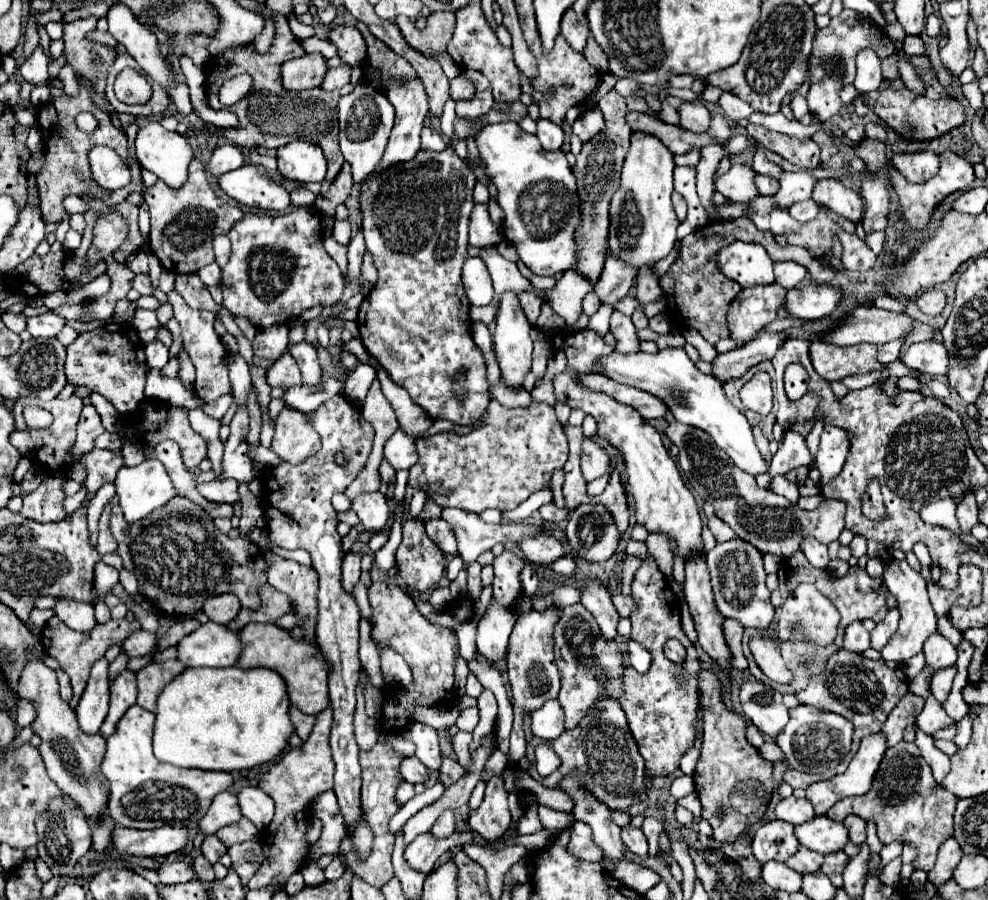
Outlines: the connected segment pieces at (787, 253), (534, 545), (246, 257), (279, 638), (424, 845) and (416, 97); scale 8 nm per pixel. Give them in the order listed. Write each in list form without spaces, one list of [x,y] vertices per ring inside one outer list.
[[[736,218],[736,220],[726,220],[726,222],[720,220],[720,222],[712,222],[712,224],[698,228],[696,232],[688,234],[682,240],[680,258],[668,268],[668,272],[662,276],[660,284],[662,284],[664,294],[666,294],[666,312],[674,320],[674,324],[684,326],[684,328],[696,328],[704,336],[704,340],[710,344],[716,344],[718,340],[728,338],[726,312],[730,308],[730,302],[742,290],[736,280],[730,280],[724,274],[720,274],[720,268],[716,264],[718,250],[736,242],[736,240],[762,244],[768,250],[768,254],[774,254],[774,262],[792,260],[792,262],[802,264],[810,272],[812,280],[816,280],[816,282],[830,282],[836,276],[836,272],[832,268],[820,266],[820,262],[804,248],[792,246],[792,244],[786,248],[780,248],[774,242],[772,232],[758,230],[748,218]]]
[[[544,536],[526,538],[518,546],[524,552],[524,558],[528,558],[532,564],[538,564],[538,566],[548,566],[566,554],[560,542],[556,542],[554,538],[544,538]]]
[[[300,206],[300,208],[294,208],[290,212],[280,212],[276,216],[268,214],[268,212],[258,212],[258,214],[246,214],[240,222],[236,222],[236,226],[230,230],[230,240],[232,240],[232,256],[230,256],[230,262],[222,268],[222,282],[220,282],[220,288],[222,288],[222,294],[224,294],[224,306],[232,312],[232,314],[238,314],[238,316],[244,316],[250,324],[254,324],[256,328],[268,328],[268,326],[274,326],[274,324],[284,324],[288,322],[290,318],[298,318],[304,310],[312,308],[314,304],[318,306],[334,306],[336,302],[340,302],[342,298],[342,290],[344,290],[344,276],[338,268],[338,264],[326,254],[324,246],[322,246],[322,236],[324,236],[324,226],[322,226],[322,214],[312,208],[312,206]]]
[[[248,624],[242,632],[242,654],[238,660],[240,668],[272,668],[282,678],[286,678],[288,684],[288,696],[294,706],[298,706],[306,714],[320,714],[328,702],[328,674],[330,666],[316,642],[310,642],[306,638],[296,640],[288,630],[276,626],[276,624]]]
[[[470,832],[466,834],[454,834],[452,838],[448,840],[440,840],[436,842],[432,838],[432,834],[422,834],[420,838],[416,838],[404,852],[404,860],[408,862],[408,866],[416,872],[422,872],[422,874],[430,874],[436,866],[436,862],[440,860],[440,856],[444,856],[452,846],[456,844],[466,844],[470,842],[472,836]]]
[[[416,78],[412,82],[390,80],[388,86],[390,86],[388,100],[392,102],[392,106],[396,110],[396,120],[394,120],[394,128],[392,128],[386,152],[384,152],[382,160],[378,162],[378,166],[376,166],[376,170],[372,174],[382,174],[384,170],[388,170],[388,168],[392,168],[396,164],[410,162],[418,154],[418,150],[420,150],[420,132],[422,132],[422,126],[424,126],[424,118],[428,114],[428,98],[424,94],[424,86],[422,86],[420,78]]]

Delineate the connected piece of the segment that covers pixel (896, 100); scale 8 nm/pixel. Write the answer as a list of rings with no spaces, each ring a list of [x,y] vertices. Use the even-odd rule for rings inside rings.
[[[904,52],[902,54],[892,54],[888,56],[886,60],[882,60],[882,74],[884,78],[888,80],[888,86],[880,92],[880,98],[874,106],[874,112],[898,134],[902,134],[906,140],[932,140],[932,138],[938,138],[946,132],[950,132],[952,128],[964,124],[964,110],[960,106],[960,102],[956,98],[950,98],[946,94],[946,90],[942,88],[942,84],[936,80],[936,74],[932,70],[932,64],[928,60],[928,56],[916,56],[916,58],[908,58]],[[898,56],[906,58],[914,68],[916,72],[924,78],[926,82],[926,96],[916,96],[914,92],[910,92],[902,78],[900,78],[900,72],[898,72],[898,66],[896,66],[896,60]]]

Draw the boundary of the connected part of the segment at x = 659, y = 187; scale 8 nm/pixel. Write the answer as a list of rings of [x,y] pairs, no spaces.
[[[634,132],[630,140],[630,150],[622,166],[620,186],[610,202],[610,252],[624,262],[640,268],[646,264],[656,264],[672,248],[676,240],[678,218],[672,208],[672,152],[652,134]]]

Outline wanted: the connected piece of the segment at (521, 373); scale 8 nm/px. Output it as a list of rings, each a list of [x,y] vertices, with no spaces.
[[[504,292],[500,298],[500,310],[496,316],[496,334],[494,334],[494,352],[496,360],[502,370],[502,378],[508,384],[522,384],[524,376],[530,372],[532,364],[532,338],[530,338],[530,328],[532,324],[524,316],[524,310],[520,306],[518,294]]]

